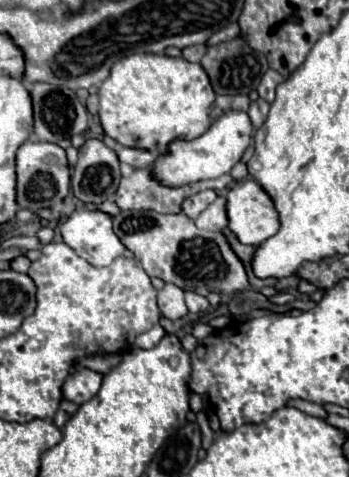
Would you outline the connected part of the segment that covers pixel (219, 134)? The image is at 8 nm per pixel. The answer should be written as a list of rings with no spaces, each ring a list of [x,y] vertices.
[[[231,110],[221,118],[217,118],[199,138],[193,140],[175,138],[167,146],[165,154],[159,154],[157,160],[153,162],[151,178],[157,180],[161,186],[171,186],[171,188],[193,184],[199,180],[219,178],[227,174],[241,160],[245,148],[251,144],[251,134],[253,134],[253,126],[249,124],[249,116],[245,116],[245,112]]]

